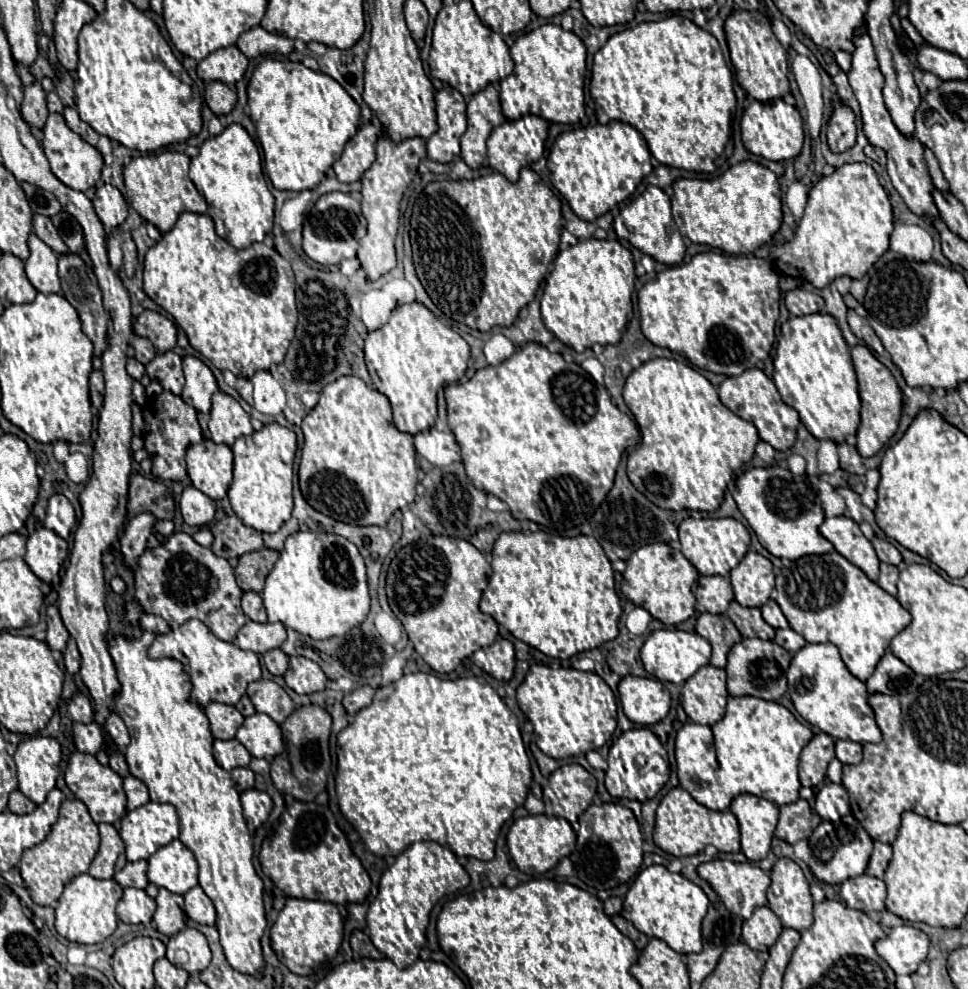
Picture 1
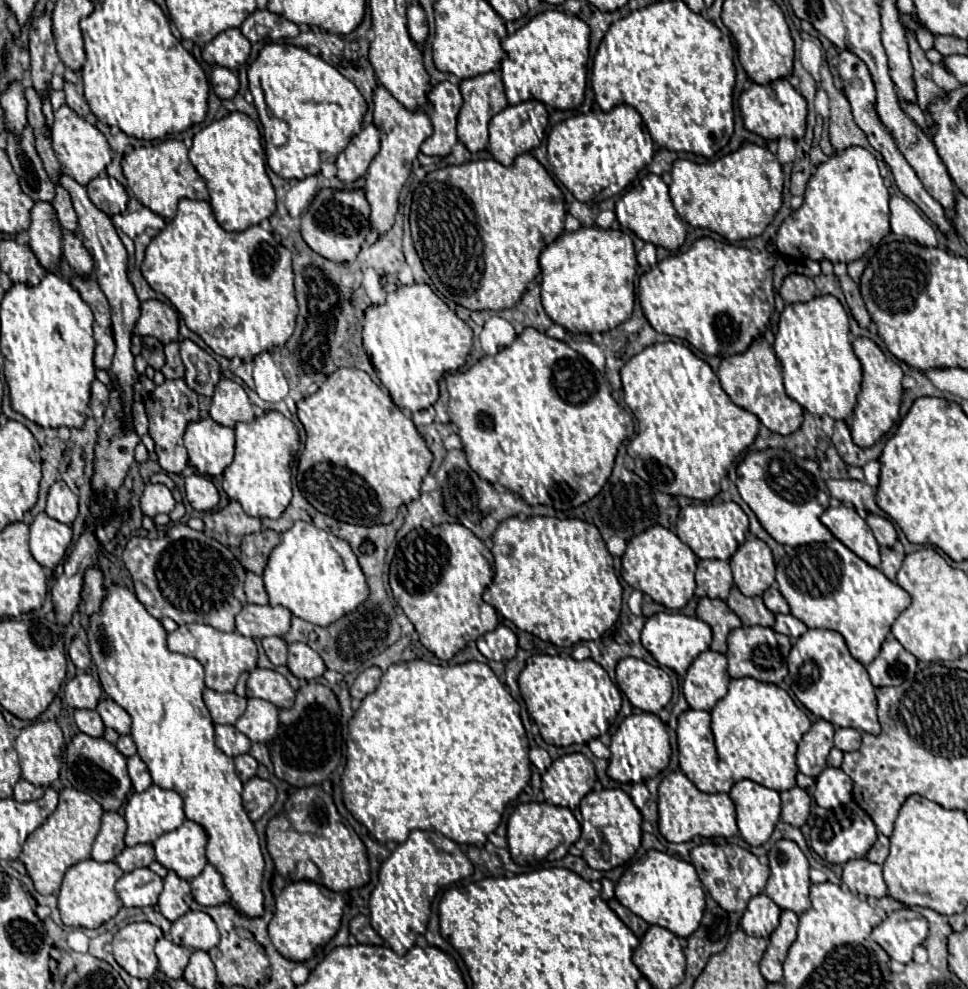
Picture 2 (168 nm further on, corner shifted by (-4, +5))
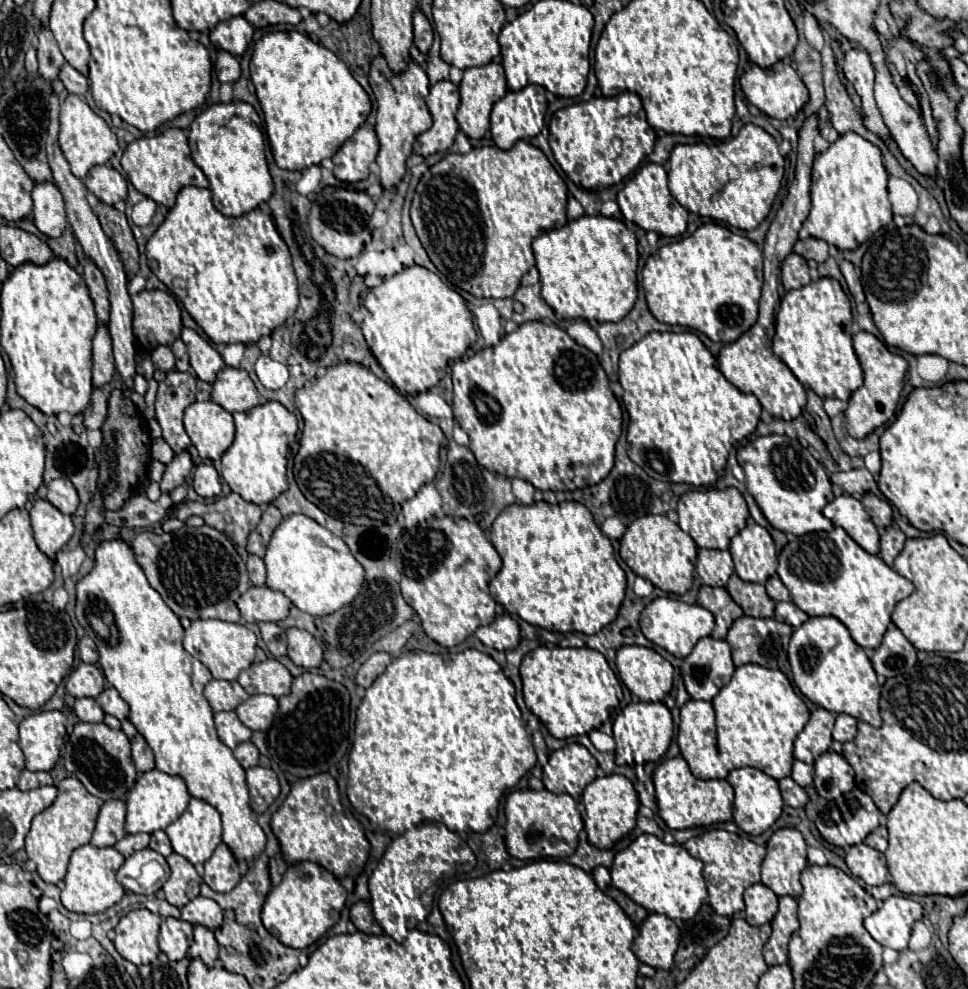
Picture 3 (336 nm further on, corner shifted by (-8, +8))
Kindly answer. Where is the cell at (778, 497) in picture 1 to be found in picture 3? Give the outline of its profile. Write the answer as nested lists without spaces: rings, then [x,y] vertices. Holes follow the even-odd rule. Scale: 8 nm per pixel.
[[[785,435],[757,437],[755,441],[739,447],[737,461],[745,471],[747,491],[775,529],[793,535],[831,531],[833,523],[821,513],[821,509],[833,499],[831,481],[825,467],[797,439],[789,439]]]

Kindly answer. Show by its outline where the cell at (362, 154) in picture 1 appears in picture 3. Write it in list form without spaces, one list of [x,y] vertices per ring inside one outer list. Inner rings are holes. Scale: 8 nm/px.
[[[359,127],[343,147],[333,157],[335,169],[333,175],[345,183],[357,183],[361,179],[367,179],[369,175],[369,163],[375,161],[375,155],[379,151],[379,141],[373,131],[373,127]]]

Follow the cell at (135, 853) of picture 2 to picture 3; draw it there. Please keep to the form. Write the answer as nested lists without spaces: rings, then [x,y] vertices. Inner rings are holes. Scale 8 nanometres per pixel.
[[[147,833],[125,835],[119,843],[115,843],[115,849],[117,849],[121,855],[125,855],[125,857],[129,857],[129,855],[133,855],[135,851],[141,851],[141,849],[145,849],[145,847],[149,847],[149,835],[147,835]]]

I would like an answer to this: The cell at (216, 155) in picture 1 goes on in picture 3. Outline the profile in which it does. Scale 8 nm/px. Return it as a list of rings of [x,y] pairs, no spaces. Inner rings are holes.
[[[245,101],[209,105],[189,127],[189,147],[193,161],[209,179],[213,203],[223,215],[247,213],[271,197],[273,181],[265,161],[263,127],[253,105]]]

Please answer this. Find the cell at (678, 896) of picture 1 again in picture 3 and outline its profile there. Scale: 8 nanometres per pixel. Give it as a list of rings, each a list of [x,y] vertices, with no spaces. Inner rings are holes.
[[[649,833],[639,835],[615,855],[611,865],[611,881],[637,905],[671,919],[693,919],[707,897],[701,859],[691,857],[683,845],[667,845]]]

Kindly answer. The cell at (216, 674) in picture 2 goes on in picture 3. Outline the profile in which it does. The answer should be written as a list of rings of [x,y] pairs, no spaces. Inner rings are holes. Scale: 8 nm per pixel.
[[[197,619],[185,631],[183,645],[193,657],[197,657],[211,671],[213,679],[235,681],[237,675],[253,663],[257,637],[251,629],[247,629],[241,623],[227,623],[221,619]]]

